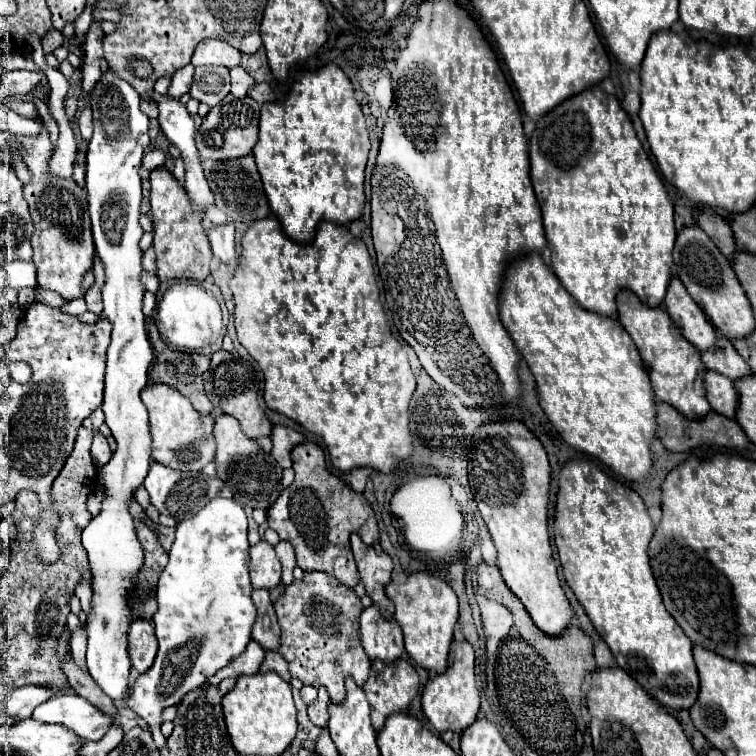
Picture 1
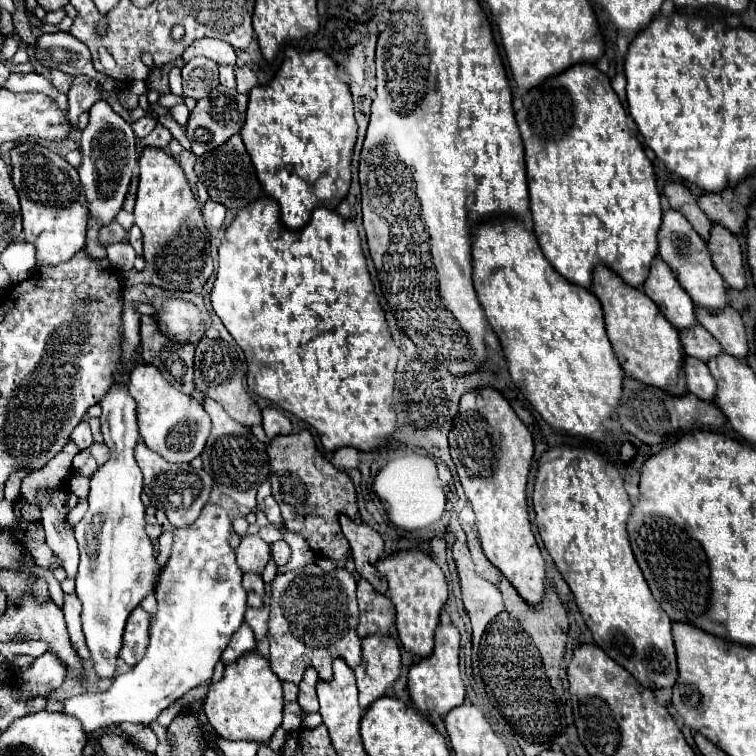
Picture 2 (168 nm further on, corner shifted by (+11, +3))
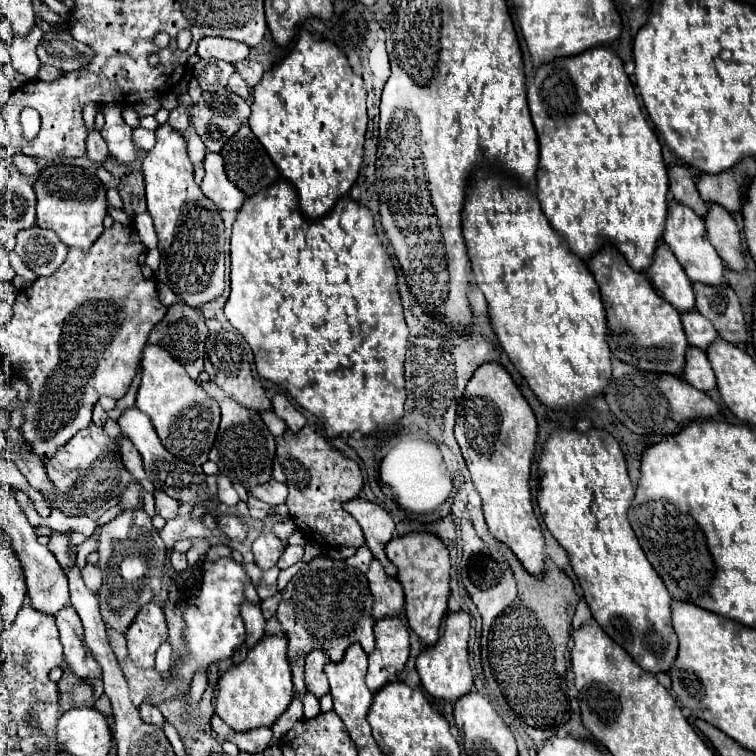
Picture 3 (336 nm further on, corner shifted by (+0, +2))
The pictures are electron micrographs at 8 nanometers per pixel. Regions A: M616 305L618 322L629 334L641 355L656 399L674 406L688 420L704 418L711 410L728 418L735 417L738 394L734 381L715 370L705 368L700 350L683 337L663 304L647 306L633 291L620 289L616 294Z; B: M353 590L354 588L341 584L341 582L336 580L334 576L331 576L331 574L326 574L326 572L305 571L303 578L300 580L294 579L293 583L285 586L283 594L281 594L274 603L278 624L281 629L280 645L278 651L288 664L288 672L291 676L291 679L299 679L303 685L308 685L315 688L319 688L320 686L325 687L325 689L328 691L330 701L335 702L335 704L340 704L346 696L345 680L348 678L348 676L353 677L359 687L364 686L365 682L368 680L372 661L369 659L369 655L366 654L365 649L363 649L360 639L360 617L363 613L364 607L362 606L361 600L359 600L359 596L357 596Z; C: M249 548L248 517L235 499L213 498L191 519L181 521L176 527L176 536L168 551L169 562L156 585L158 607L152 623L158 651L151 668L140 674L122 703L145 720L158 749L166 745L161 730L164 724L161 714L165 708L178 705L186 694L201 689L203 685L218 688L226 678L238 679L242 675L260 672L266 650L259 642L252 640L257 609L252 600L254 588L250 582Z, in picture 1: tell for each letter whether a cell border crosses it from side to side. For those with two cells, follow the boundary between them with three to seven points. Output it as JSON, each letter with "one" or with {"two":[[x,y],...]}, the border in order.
{"A":{"two":[[706,369],[702,374],[702,381],[705,396],[711,409]]},"B":"one","C":{"two":[[251,639],[242,652],[219,669],[206,682],[207,684]]}}

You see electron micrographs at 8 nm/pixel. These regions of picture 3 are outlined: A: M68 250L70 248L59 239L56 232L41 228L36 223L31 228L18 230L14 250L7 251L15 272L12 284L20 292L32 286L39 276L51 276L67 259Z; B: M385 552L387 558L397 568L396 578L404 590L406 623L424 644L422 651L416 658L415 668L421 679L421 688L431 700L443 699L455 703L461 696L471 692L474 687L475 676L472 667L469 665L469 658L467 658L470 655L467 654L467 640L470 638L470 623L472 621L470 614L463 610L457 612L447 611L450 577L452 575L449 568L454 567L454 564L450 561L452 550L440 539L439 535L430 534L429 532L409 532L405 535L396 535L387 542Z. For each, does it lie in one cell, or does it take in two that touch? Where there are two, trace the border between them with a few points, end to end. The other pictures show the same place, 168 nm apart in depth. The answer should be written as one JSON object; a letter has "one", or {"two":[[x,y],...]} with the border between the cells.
{"A":{"two":[[14,250],[16,255],[37,277]]},"B":{"two":[[447,611],[442,618],[438,636],[434,643],[424,647]]}}

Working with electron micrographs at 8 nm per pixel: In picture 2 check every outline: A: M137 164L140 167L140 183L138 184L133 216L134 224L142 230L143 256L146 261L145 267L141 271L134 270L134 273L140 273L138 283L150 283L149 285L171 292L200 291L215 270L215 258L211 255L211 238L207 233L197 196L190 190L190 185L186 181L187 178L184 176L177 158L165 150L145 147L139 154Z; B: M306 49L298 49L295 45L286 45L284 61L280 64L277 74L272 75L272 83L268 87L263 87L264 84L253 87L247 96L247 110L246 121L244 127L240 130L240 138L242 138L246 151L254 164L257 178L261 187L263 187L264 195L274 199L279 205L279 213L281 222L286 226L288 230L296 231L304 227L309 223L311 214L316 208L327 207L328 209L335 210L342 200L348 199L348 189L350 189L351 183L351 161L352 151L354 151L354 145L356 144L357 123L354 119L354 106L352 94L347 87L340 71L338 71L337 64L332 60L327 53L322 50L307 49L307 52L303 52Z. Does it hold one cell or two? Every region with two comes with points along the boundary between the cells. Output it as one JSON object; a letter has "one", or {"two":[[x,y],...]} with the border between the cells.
{"A":"one","B":"one"}

